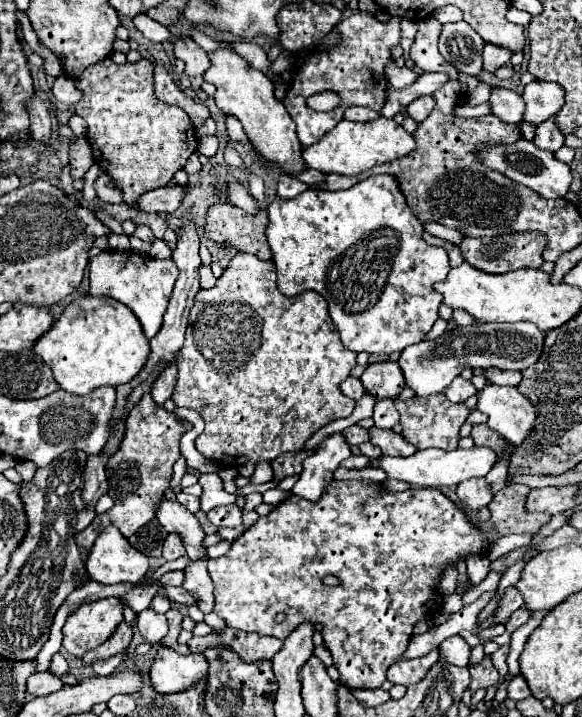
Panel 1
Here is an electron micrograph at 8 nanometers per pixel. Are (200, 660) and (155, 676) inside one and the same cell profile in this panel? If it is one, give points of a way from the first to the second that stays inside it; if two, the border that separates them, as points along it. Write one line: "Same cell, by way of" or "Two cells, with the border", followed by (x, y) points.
Same cell, by way of (160, 677)

